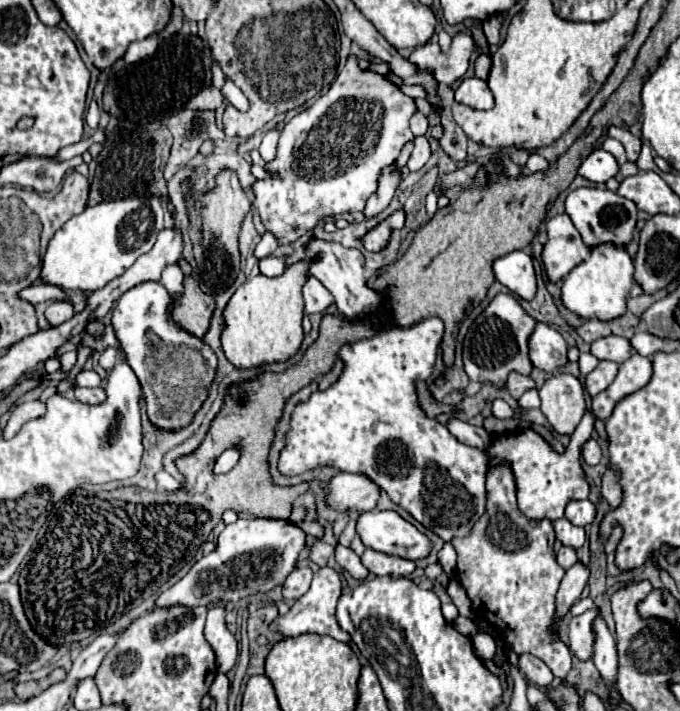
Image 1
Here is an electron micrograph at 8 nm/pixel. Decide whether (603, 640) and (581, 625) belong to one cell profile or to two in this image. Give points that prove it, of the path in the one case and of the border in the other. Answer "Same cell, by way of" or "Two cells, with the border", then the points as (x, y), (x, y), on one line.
Two cells, with the border (592, 657), (594, 645), (592, 622), (598, 616), (601, 616)

